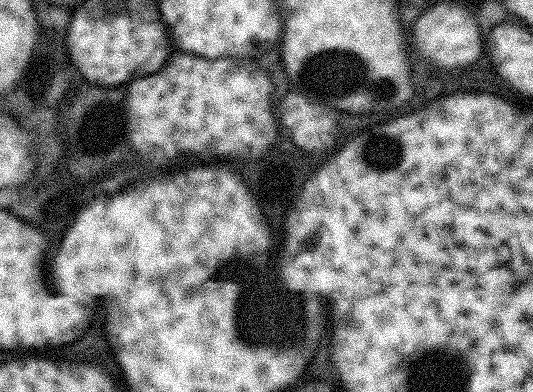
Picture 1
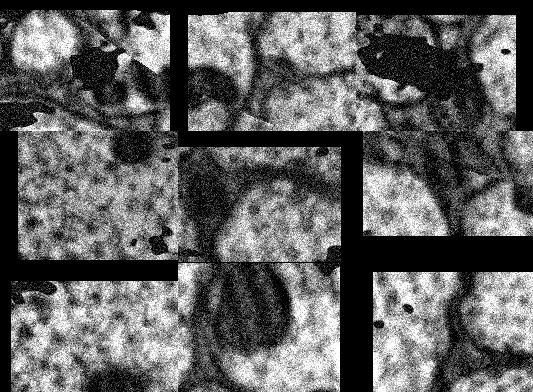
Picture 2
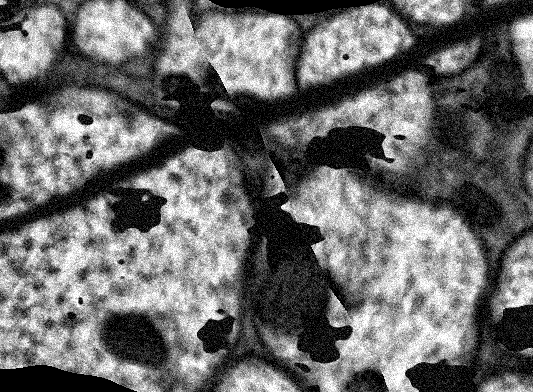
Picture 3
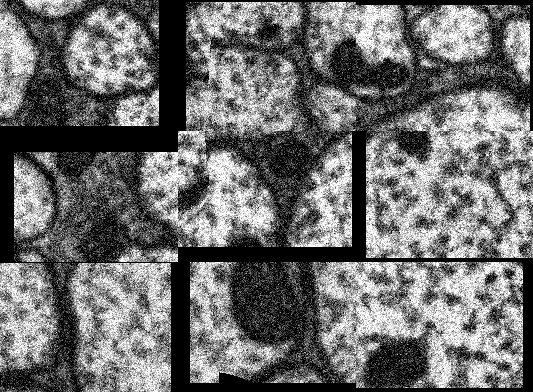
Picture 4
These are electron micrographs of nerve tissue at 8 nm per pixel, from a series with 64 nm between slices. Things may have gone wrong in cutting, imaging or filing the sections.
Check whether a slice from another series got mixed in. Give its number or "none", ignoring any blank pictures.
none

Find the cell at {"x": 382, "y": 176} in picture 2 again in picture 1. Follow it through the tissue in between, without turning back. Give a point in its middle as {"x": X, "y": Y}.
{"x": 209, "y": 293}

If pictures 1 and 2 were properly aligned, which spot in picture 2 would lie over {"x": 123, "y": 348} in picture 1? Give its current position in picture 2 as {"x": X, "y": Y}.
{"x": 433, "y": 354}

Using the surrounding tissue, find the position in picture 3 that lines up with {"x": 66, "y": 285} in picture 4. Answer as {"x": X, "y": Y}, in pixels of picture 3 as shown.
{"x": 488, "y": 270}

